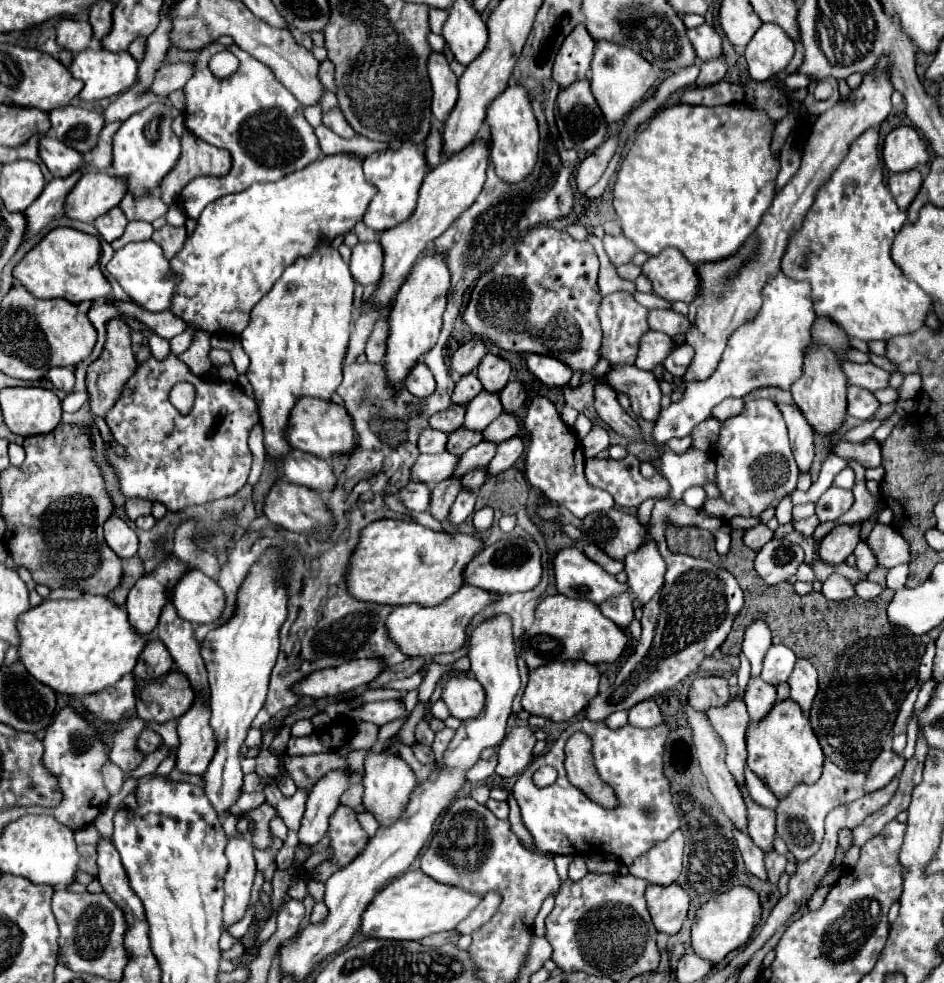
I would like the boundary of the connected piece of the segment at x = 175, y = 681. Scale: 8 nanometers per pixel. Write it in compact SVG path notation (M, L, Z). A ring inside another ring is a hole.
M180 670L160 680L140 684L136 690L136 712L144 722L170 722L184 716L194 702L192 686Z

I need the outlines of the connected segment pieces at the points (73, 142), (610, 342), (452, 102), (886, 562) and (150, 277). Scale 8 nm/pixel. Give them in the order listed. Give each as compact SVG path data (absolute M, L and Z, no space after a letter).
M72 104L54 108L48 112L48 116L52 122L52 134L82 154L96 146L98 134L104 126L104 118L100 114Z
M612 292L602 298L598 308L598 320L602 326L602 346L600 358L606 358L610 364L634 364L638 356L640 338L650 332L648 310L640 306L630 292Z
M432 52L428 58L428 74L432 80L432 114L444 122L458 102L458 78L452 74L444 54Z
M880 522L874 524L874 528L868 536L868 544L874 550L878 564L882 564L886 568L908 564L912 558L906 540L890 524L880 524Z
M152 240L130 242L124 248L116 250L112 260L106 264L106 268L118 280L118 284L124 288L124 292L132 298L132 302L136 302L144 310L150 310L150 312L172 310L178 276L172 274L170 262L162 256L162 250Z

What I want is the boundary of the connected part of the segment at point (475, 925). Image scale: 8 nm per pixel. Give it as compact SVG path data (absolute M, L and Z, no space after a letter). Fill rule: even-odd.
M488 892L484 896L484 900L480 902L480 906L476 908L476 912L472 912L472 916L468 916L468 920L462 920L462 924L456 930L460 934L476 932L480 926L484 926L496 914L500 902L502 902L502 896L498 892Z

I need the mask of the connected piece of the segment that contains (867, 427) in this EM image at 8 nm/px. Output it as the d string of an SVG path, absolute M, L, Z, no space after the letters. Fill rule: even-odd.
M874 418L873 420L864 421L864 424L861 424L855 428L849 430L843 436L834 436L834 440L832 440L832 444L836 444L836 442L840 442L840 440L846 442L861 442L868 438L871 438L875 432L875 430L883 423L882 420L878 420Z

